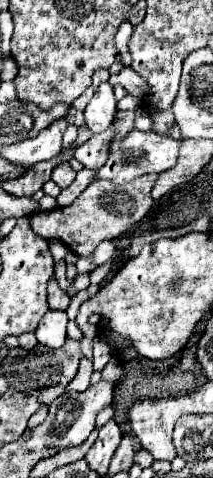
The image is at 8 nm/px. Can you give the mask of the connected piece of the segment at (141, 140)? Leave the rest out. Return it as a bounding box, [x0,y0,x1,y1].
[57,131,179,207]

